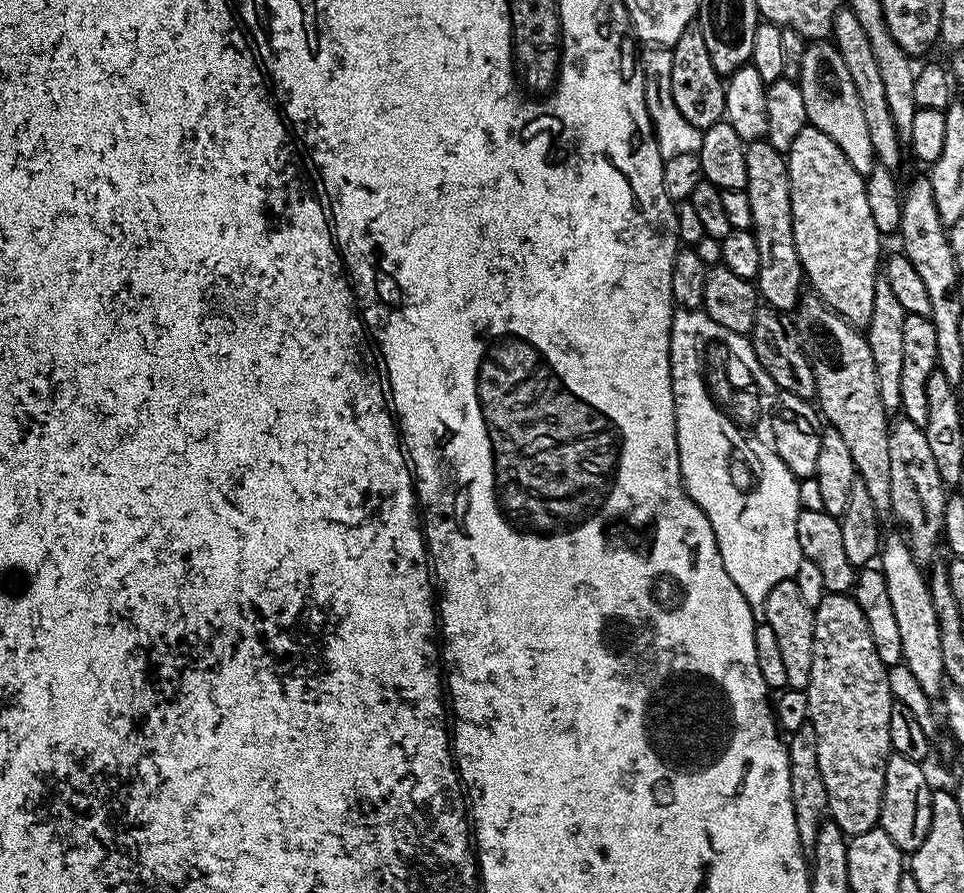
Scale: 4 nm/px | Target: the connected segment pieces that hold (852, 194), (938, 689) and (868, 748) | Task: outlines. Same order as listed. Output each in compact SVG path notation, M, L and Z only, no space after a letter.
M806 127L794 146L786 154L790 194L792 195L792 220L794 222L794 242L798 250L800 265L804 267L807 283L812 284L811 291L827 302L834 311L850 326L864 330L874 314L874 290L878 269L882 264L880 243L882 237L874 226L870 214L870 202L866 202L868 186L865 177L838 150L838 146L822 130Z
M892 536L883 541L878 567L886 578L886 590L890 590L890 602L894 606L894 618L898 621L898 635L902 638L902 663L910 666L914 678L918 678L922 690L936 698L945 691L946 677L942 666L942 646L938 635L938 614L934 614L934 602L921 565L916 564L906 539Z
M830 592L814 610L814 662L810 662L808 720L818 734L818 767L822 769L822 782L826 782L828 816L851 838L866 834L877 827L882 810L882 790L886 782L886 762L893 755L890 742L890 710L894 703L888 681L889 665L878 658L870 626L862 618L862 610L855 596L843 592Z

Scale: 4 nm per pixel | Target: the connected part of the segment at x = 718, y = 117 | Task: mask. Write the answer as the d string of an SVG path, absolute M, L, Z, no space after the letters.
M699 23L688 24L686 30L682 30L678 42L672 44L671 50L674 58L674 75L670 78L670 87L674 89L674 103L682 113L682 118L686 118L686 122L691 122L693 126L698 126L702 130L721 123L724 120L726 106L726 84L718 70L714 70L714 62L710 62L710 53Z

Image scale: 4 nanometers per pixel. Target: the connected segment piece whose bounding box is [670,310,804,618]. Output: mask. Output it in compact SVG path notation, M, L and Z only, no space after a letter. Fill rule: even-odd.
M680 310L673 315L672 333L670 334L670 366L672 367L674 410L676 411L676 441L678 442L678 458L680 459L680 473L684 479L684 488L688 491L688 496L691 500L706 514L706 518L710 518L710 526L714 530L714 538L718 542L718 554L722 554L722 566L726 566L726 574L730 574L730 579L734 581L734 586L738 586L738 590L742 590L742 598L746 598L746 602L752 607L753 616L760 618L764 615L764 603L766 602L766 598L770 598L770 590L774 590L774 586L778 586L778 582L796 577L798 566L804 560L802 550L798 546L798 514L802 511L799 502L800 480L785 466L782 458L778 458L778 454L771 443L764 441L763 444L750 429L743 428L740 425L746 423L747 420L752 424L759 422L760 416L756 413L756 400L762 399L763 396L770 395L769 397L771 397L774 392L774 385L770 377L766 374L766 370L762 370L761 365L754 366L754 370L756 370L754 380L748 380L742 386L734 384L730 380L732 348L728 350L730 344L718 344L716 336L720 336L720 338L732 338L734 334L735 331L726 330L726 326L718 326L718 322L714 322L714 318L710 318L708 313L703 310ZM704 338L710 338L710 344L706 344Z

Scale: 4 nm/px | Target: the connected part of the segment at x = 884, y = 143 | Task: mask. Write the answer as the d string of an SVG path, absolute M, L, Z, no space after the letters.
M845 6L836 12L830 40L842 54L842 62L854 82L854 90L858 90L858 102L862 102L862 118L866 122L866 130L870 130L875 159L885 168L899 169L902 137L890 114L890 102L886 100L886 85L882 82L882 70L878 70L878 58L874 58L866 29L862 27L862 22L858 22L858 14L854 14L851 8Z

